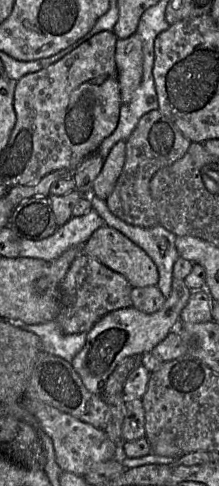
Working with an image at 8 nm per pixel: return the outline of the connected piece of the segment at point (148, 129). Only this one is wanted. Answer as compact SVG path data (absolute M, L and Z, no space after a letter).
M159 109L144 114L126 140L125 163L112 193L105 200L110 212L127 224L151 228L159 224L149 185L154 174L181 159L192 142Z

